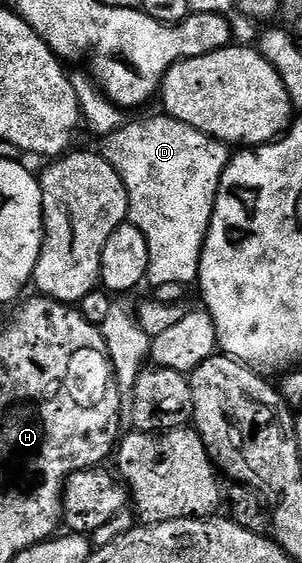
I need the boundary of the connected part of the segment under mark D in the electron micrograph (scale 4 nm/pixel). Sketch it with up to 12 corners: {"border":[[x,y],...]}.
{"border":[[172,116],[101,155],[149,246],[146,283],[191,286],[228,145]]}

